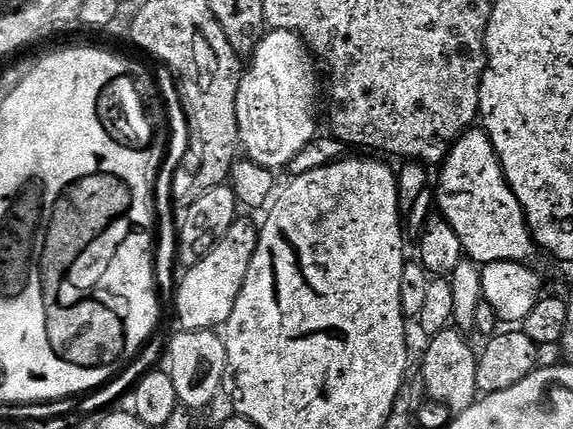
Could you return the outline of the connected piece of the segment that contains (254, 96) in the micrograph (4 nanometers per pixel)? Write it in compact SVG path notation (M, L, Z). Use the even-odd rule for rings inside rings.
M270 29L268 33L266 38L264 35L254 45L249 71L246 74L244 71L240 75L237 84L237 127L241 133L240 145L250 162L273 172L277 170L276 166L285 166L292 158L299 157L308 148L309 141L317 134L318 67L309 47L295 32Z

